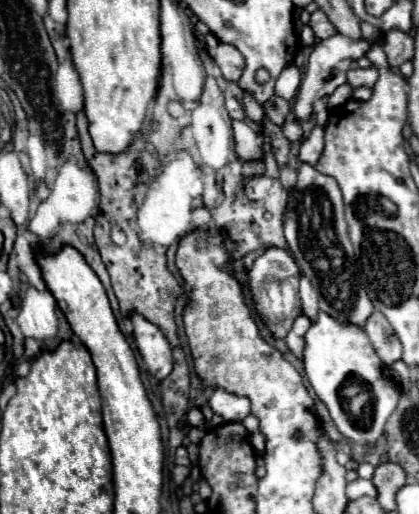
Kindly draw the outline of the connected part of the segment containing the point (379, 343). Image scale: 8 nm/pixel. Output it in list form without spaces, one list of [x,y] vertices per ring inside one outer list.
[[[374,312],[368,322],[366,322],[366,334],[378,354],[378,358],[386,364],[392,366],[396,360],[400,360],[402,356],[402,344],[398,342],[390,322],[386,320],[386,316],[382,312]]]

